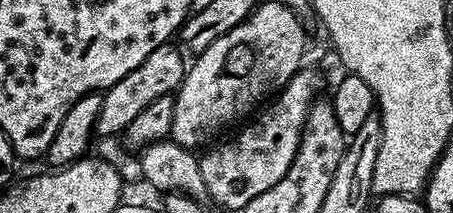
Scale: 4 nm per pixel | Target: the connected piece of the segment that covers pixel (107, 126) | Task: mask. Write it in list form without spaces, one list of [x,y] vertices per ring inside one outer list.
[[[172,44],[159,46],[154,52],[150,52],[150,56],[146,56],[146,60],[142,60],[142,64],[138,64],[138,68],[134,68],[134,72],[122,76],[118,84],[103,91],[102,112],[98,112],[94,131],[97,139],[112,138],[115,134],[116,137],[123,135],[134,120],[134,116],[138,116],[138,112],[143,112],[149,104],[154,104],[154,100],[180,89],[186,73],[186,61],[184,62],[185,55],[175,45],[173,46]]]

